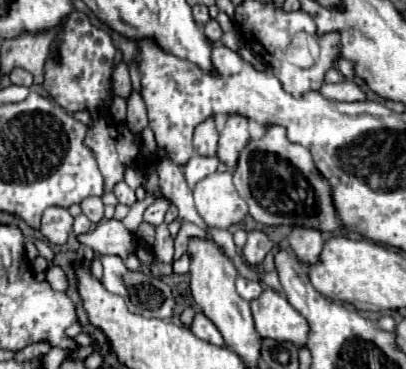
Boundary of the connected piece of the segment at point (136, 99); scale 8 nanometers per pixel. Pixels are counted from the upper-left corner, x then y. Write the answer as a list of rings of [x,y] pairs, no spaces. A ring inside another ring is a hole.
[[[135,91],[127,99],[127,125],[131,127],[131,131],[135,131],[135,135],[139,135],[147,127],[145,103],[143,103],[141,95],[135,93]]]

